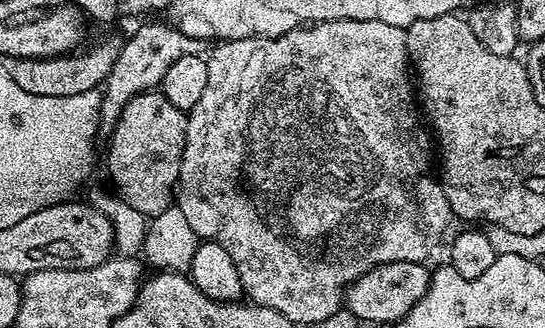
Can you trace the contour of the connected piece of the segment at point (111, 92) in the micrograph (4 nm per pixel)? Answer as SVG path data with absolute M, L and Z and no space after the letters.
M163 22L145 23L127 43L119 46L117 60L101 87L99 121L104 127L115 127L125 104L129 104L133 96L162 87L165 72L169 64L173 64L173 60L181 60L181 56L204 53L205 43L201 39L185 36L175 26Z

